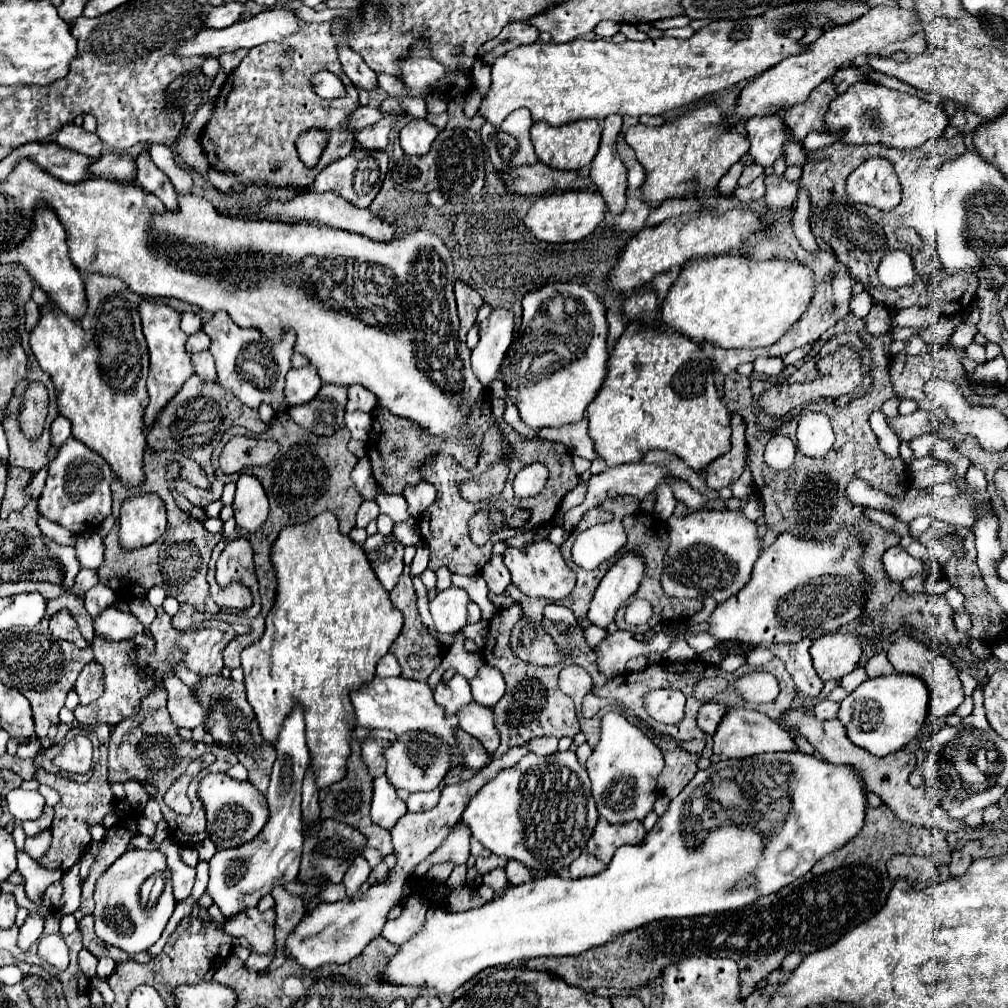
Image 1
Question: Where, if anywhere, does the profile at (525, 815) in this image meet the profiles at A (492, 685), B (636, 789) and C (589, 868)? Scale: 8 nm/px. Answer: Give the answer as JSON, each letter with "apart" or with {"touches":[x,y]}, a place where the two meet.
{"A":"apart","B":{"touches":[591,792]},"C":{"touches":[573,861]}}

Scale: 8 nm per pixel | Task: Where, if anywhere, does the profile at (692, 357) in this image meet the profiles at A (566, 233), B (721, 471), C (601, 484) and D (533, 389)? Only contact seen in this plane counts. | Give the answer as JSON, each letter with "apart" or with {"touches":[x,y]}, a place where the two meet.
{"A":"apart","B":{"touches":[727,450]},"C":{"touches":[624,463]},"D":{"touches":[600,387]}}

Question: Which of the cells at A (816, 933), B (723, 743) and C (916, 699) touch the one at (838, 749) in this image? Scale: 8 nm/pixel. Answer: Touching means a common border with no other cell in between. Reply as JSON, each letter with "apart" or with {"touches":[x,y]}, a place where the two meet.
{"A":{"touches":[909,822]},"B":{"touches":[788,727]},"C":{"touches":[861,746]}}

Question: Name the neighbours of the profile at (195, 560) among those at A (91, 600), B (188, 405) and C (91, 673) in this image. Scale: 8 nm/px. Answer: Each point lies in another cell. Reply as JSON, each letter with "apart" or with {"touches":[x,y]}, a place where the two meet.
{"A":{"touches":[109,588]},"B":{"touches":[187,458]},"C":"apart"}

